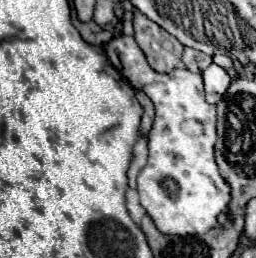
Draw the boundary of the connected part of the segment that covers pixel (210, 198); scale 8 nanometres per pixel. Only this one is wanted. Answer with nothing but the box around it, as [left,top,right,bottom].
[105,35,229,235]

